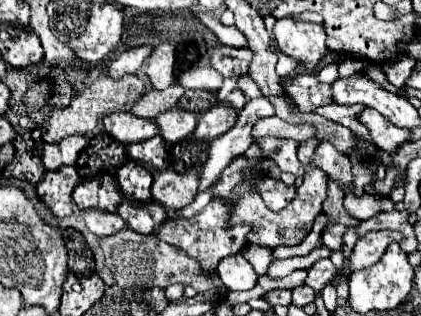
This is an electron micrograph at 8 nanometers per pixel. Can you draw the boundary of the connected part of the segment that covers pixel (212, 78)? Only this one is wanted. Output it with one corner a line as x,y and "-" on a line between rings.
201,65
195,69
187,69
183,71
175,83
181,83
185,89
221,89
223,77
211,67
211,65

